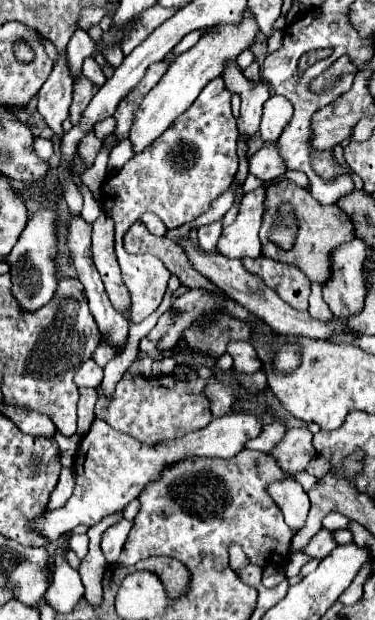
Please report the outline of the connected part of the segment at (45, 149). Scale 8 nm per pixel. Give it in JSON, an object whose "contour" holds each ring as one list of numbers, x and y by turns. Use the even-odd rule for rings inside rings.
{"contour":[[37,137,37,139,35,139,35,149,37,149,37,155,39,155,41,159,45,159,45,161,49,161,49,157,53,155,53,143,51,143,49,139]]}

